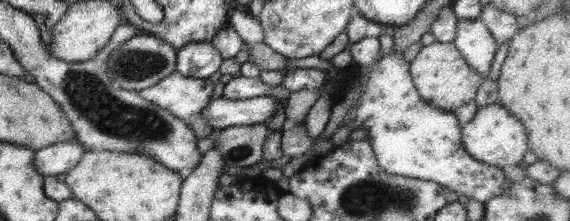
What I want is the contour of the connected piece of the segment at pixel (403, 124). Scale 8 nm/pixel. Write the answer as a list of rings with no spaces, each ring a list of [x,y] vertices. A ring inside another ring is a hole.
[[[366,36],[351,42],[346,49],[351,54],[353,66],[349,70],[350,78],[342,79],[339,88],[343,91],[333,98],[332,108],[344,93],[358,84],[361,73],[371,71],[365,79],[359,101],[345,115],[339,127],[347,124],[351,131],[357,128],[367,129],[370,133],[368,140],[382,170],[440,183],[459,195],[466,195],[480,202],[506,193],[512,182],[505,176],[504,168],[481,163],[464,150],[459,120],[454,112],[439,109],[419,95],[410,76],[410,62],[403,58],[403,52],[391,50],[387,55],[381,56],[379,38]]]

